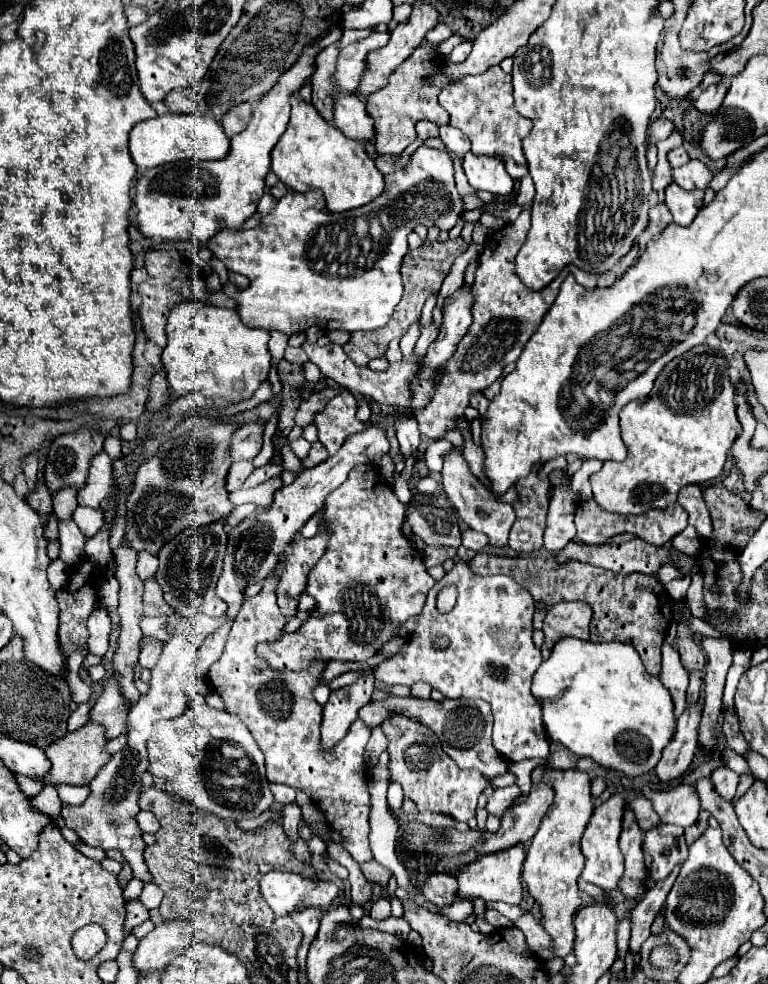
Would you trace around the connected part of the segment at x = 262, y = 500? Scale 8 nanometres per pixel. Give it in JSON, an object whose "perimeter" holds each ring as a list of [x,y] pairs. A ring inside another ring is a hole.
{"perimeter":[[[272,477],[264,483],[260,483],[258,487],[254,489],[240,489],[236,493],[230,493],[230,499],[236,503],[236,505],[244,505],[244,503],[254,503],[258,507],[270,507],[270,501],[272,501],[272,495],[274,491],[278,491],[282,487],[282,479],[280,477]]]}

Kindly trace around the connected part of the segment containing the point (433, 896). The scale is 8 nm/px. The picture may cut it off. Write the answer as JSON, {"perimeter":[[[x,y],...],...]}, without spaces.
{"perimeter":[[[432,873],[426,883],[420,885],[422,895],[436,907],[452,905],[458,901],[458,881],[448,873]]]}

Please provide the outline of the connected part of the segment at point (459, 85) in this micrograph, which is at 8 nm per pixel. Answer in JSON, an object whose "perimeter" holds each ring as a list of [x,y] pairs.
{"perimeter":[[[490,67],[480,75],[464,75],[440,93],[440,105],[450,113],[450,125],[468,135],[472,153],[498,157],[506,165],[508,175],[514,181],[520,181],[528,173],[526,157],[522,153],[522,139],[530,133],[532,121],[522,117],[514,109],[512,101],[512,77],[500,67]]]}

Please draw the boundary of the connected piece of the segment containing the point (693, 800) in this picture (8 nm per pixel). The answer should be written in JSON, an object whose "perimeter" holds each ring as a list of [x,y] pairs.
{"perimeter":[[[678,783],[667,791],[658,791],[652,785],[646,785],[641,788],[641,792],[654,803],[654,809],[658,811],[662,823],[690,827],[698,819],[700,797],[694,785]]]}

